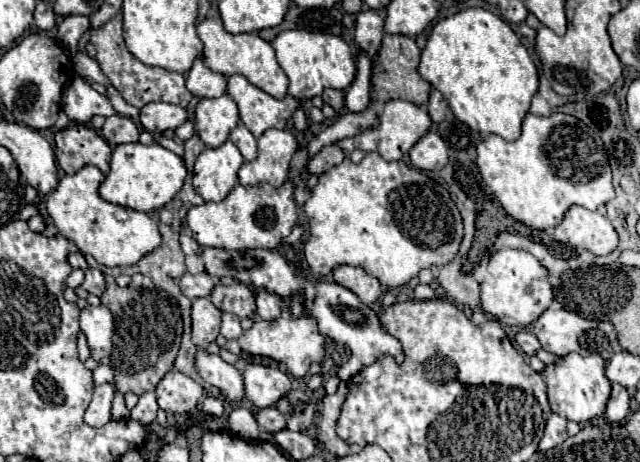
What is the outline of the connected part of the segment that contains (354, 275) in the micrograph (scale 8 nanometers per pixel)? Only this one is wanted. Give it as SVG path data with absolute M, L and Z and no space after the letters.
M338 266L334 270L334 280L336 280L336 284L352 290L368 306L372 306L380 298L380 294L382 294L380 282L374 276L368 276L362 268Z

